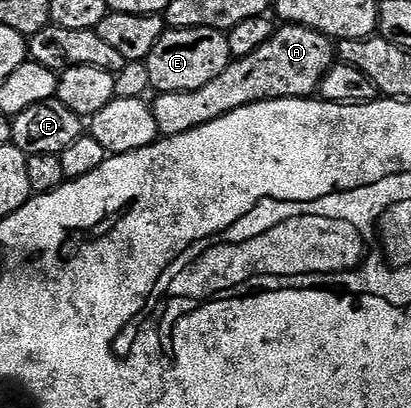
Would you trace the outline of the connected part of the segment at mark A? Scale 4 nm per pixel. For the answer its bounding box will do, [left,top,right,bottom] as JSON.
[151,24,337,138]

